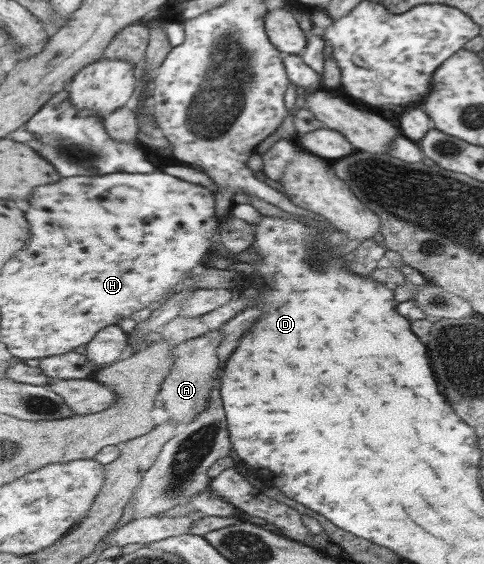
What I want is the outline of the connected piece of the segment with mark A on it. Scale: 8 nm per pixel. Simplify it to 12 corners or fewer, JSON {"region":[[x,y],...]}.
{"region":[[219,328],[174,349],[160,391],[181,428],[219,385]]}

